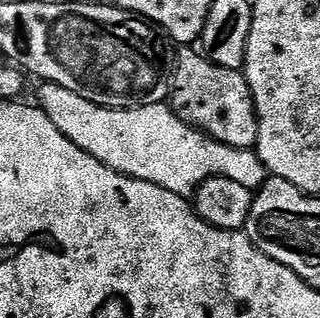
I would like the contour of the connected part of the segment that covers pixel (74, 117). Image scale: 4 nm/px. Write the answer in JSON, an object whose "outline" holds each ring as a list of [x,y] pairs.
{"outline":[[[42,82],[41,88],[37,91],[36,102],[41,111],[51,117],[51,125],[63,133],[83,153],[91,153],[95,161],[115,169],[132,179],[139,181],[151,181],[151,185],[159,185],[159,189],[167,189],[176,195],[192,196],[203,181],[215,177],[227,177],[227,181],[235,181],[238,185],[244,185],[246,189],[256,192],[267,182],[267,172],[263,161],[258,157],[256,150],[247,147],[232,147],[215,141],[209,135],[184,123],[173,111],[172,106],[165,103],[156,103],[146,107],[100,107],[83,97],[79,93],[71,93],[71,89],[63,89],[63,85]]]}

